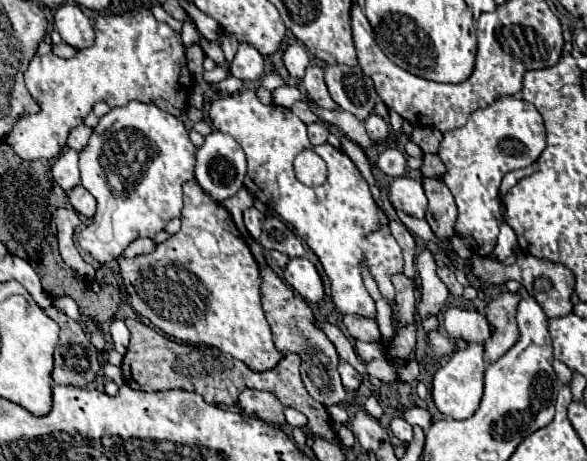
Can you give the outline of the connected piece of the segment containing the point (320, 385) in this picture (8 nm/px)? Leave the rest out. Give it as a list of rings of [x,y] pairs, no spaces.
[[[248,237],[247,243],[252,243],[252,253],[260,265],[260,275],[262,275],[262,307],[266,313],[266,319],[272,327],[272,336],[276,349],[286,356],[290,353],[298,353],[302,357],[302,379],[308,389],[308,393],[322,403],[324,407],[342,403],[346,397],[346,391],[342,387],[340,375],[338,375],[338,353],[332,345],[332,341],[314,327],[312,311],[306,305],[304,299],[300,299],[286,283],[280,281],[280,277],[266,265],[264,261],[264,249],[258,245],[259,242]]]

